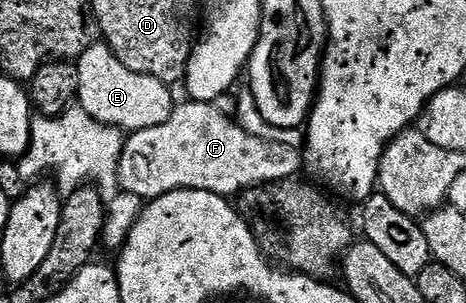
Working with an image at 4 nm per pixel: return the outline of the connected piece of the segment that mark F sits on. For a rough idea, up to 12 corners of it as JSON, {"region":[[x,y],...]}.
{"region":[[212,102],[124,140],[122,192],[231,199],[290,181],[296,146]]}

